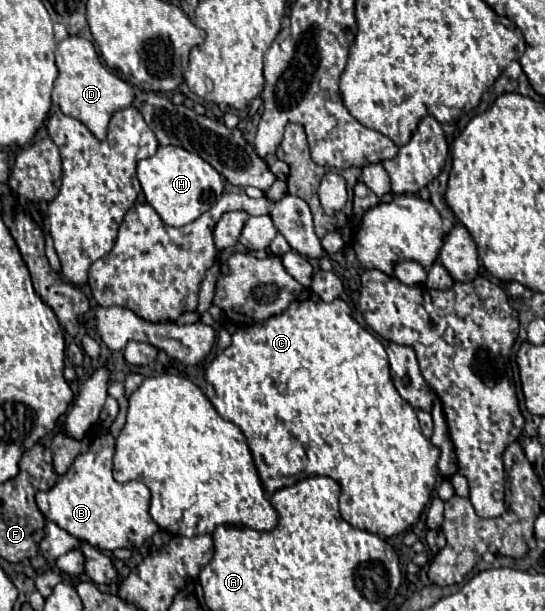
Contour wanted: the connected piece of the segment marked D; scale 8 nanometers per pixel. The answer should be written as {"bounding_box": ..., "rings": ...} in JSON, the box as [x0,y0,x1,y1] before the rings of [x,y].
{"bounding_box":[52,36,133,140],"rings":[[[69,36],[69,38],[61,40],[57,44],[55,58],[57,58],[59,76],[54,82],[52,102],[61,108],[63,114],[81,120],[93,132],[93,136],[97,140],[105,140],[107,124],[109,124],[113,112],[119,112],[133,104],[131,84],[121,80],[113,72],[109,72],[99,62],[95,46],[81,36]]]}

